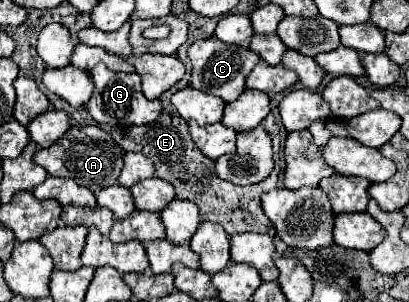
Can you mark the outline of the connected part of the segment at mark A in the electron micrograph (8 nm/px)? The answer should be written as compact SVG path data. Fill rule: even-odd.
M72 126L56 144L50 148L42 148L36 152L34 162L46 168L50 176L72 178L76 184L90 188L98 194L102 188L118 184L118 176L122 170L122 148L112 140L108 132L98 126Z

